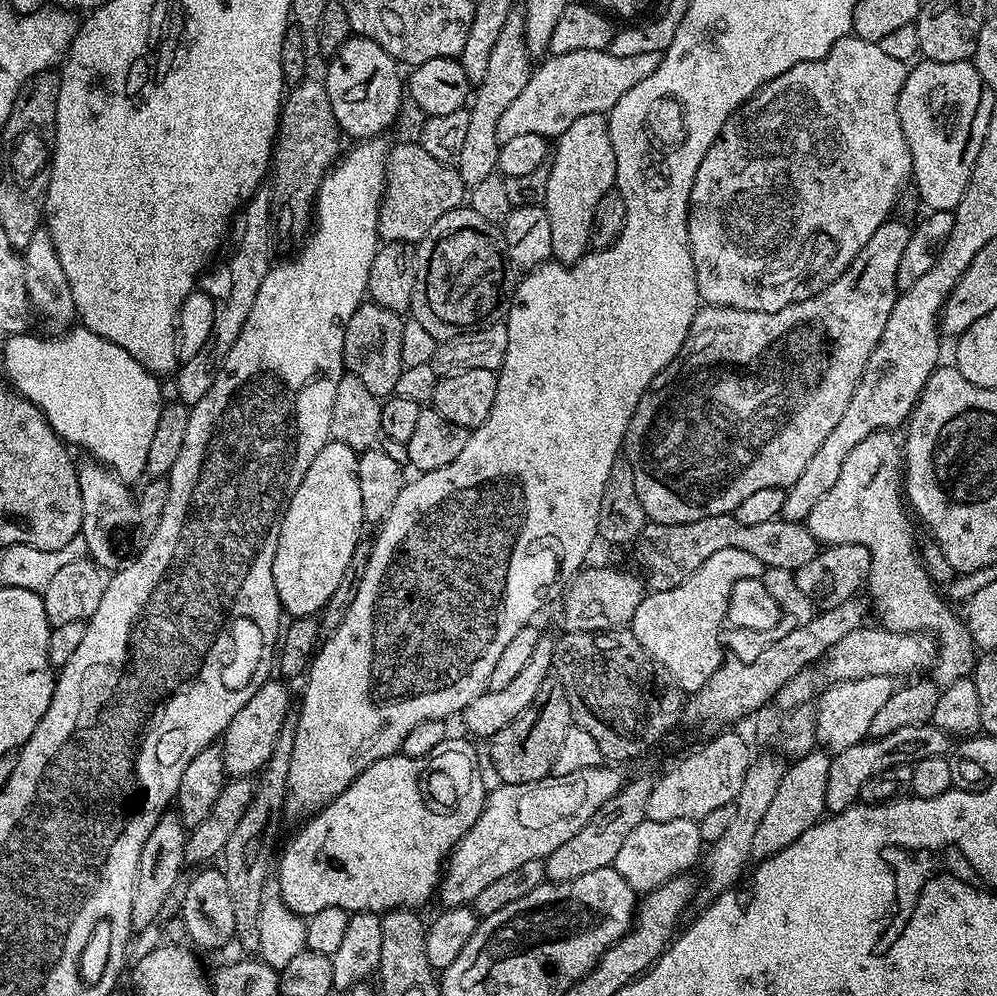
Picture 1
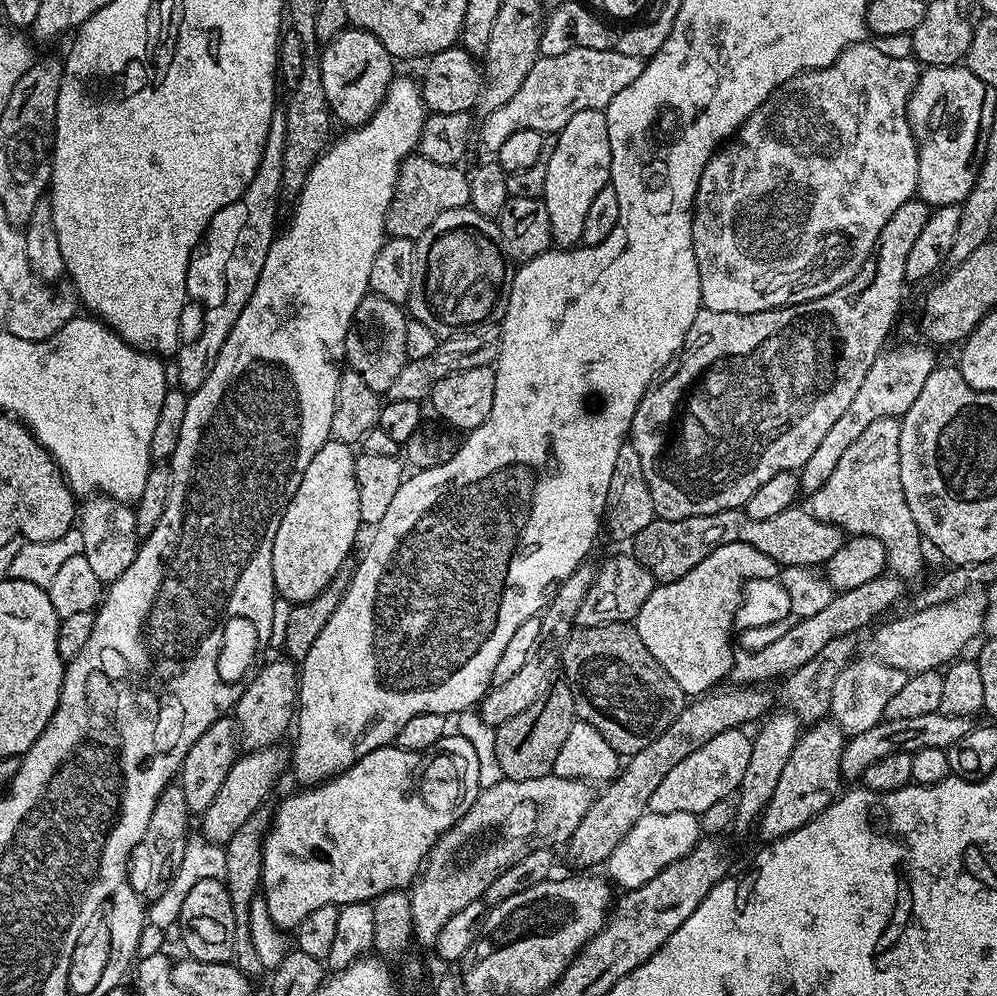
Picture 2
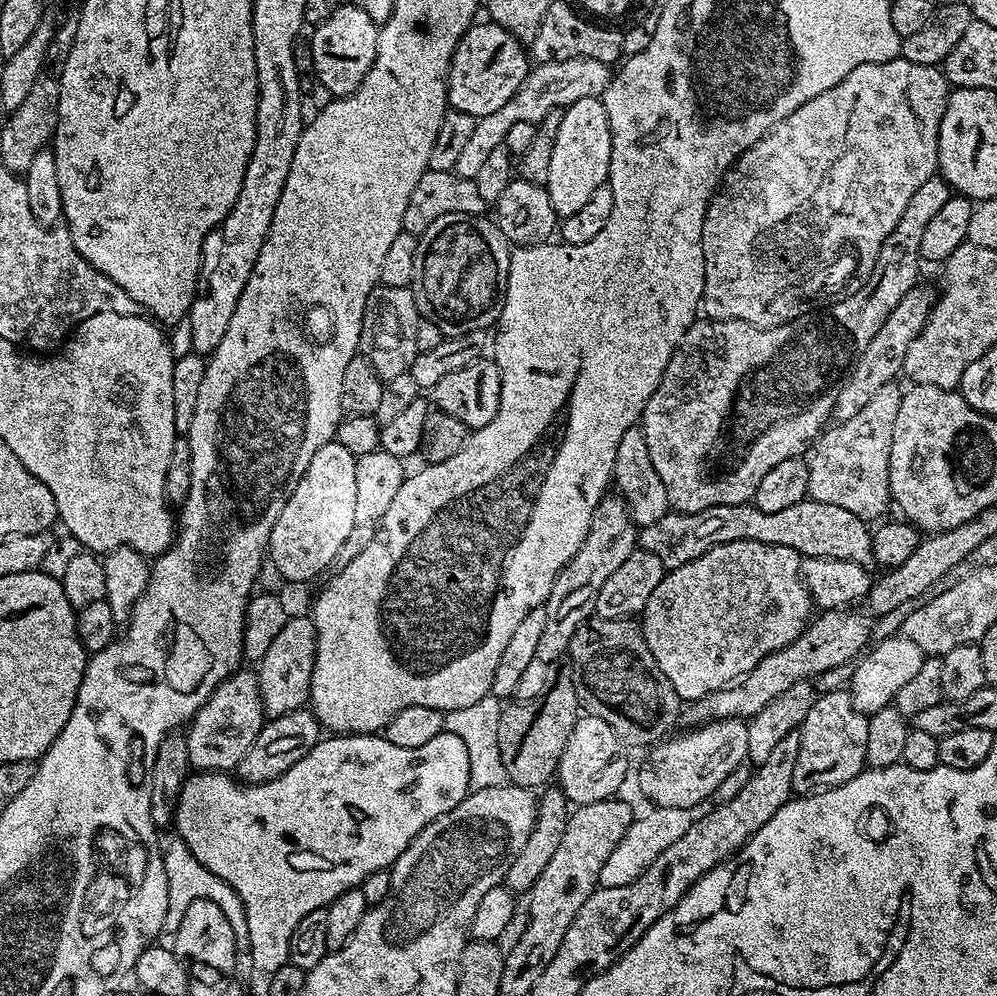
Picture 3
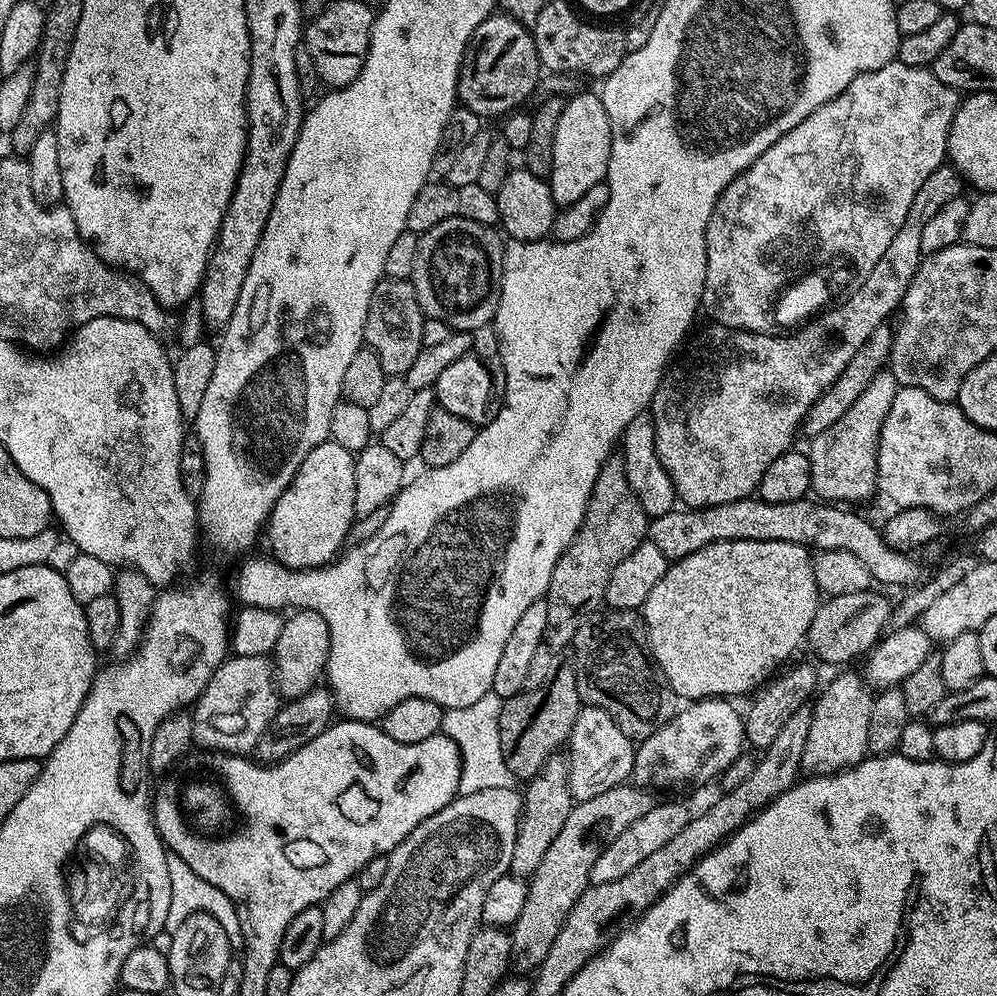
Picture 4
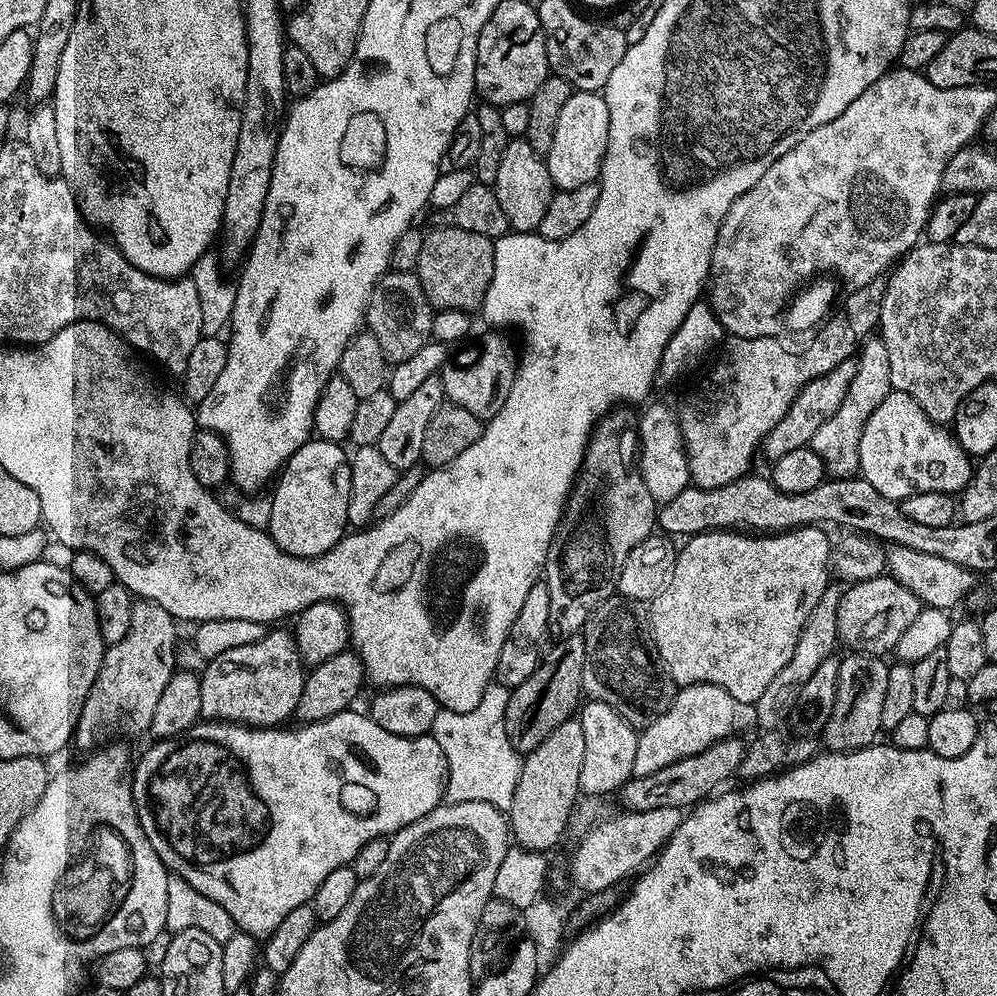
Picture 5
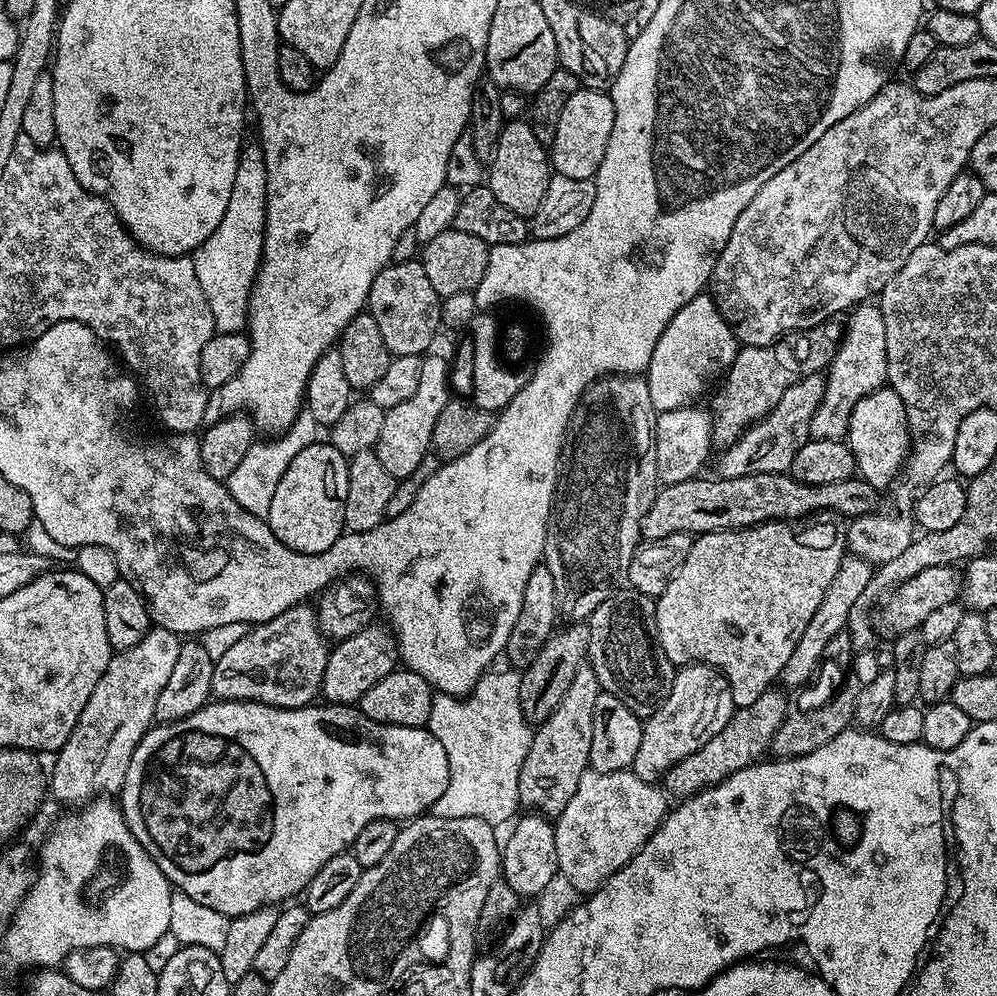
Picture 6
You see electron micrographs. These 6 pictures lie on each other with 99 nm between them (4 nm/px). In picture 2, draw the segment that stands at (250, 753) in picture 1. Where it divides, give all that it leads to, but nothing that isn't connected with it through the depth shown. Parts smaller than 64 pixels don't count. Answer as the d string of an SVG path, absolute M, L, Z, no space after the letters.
M283 659L270 661L264 669L261 667L248 681L248 688L234 707L238 736L245 749L265 748L268 744L275 744L287 728L289 731L293 727L294 713L298 708L300 673L291 659Z

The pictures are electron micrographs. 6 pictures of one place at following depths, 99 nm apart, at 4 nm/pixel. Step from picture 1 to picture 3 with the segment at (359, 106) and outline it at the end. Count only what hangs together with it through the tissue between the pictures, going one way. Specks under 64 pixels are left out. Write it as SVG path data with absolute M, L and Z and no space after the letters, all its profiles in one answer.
M344 2L338 10L334 10L334 14L330 14L330 18L326 18L326 22L315 25L313 32L316 33L310 39L310 47L313 52L315 79L319 87L332 92L328 94L336 98L351 96L374 66L380 37L377 21L358 10L352 3Z

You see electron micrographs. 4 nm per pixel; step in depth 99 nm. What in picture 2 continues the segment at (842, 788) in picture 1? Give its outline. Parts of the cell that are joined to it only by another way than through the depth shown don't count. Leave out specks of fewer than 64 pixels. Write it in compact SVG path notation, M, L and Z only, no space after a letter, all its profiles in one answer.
M942 711L934 714L903 716L897 720L885 719L883 722L874 725L870 730L855 733L845 743L841 775L845 781L859 781L870 762L874 762L880 756L890 752L903 750L913 753L922 748L943 748L946 750L950 746L954 746L954 742L958 742L958 738L966 738L966 734L970 734L973 726L974 720L971 716L959 716Z

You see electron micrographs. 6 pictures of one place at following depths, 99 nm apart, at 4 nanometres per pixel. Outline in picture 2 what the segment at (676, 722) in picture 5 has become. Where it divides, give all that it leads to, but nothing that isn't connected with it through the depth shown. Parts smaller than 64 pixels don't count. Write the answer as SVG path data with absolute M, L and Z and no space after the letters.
M735 728L718 734L718 738L710 738L706 746L694 750L690 758L682 758L662 782L650 794L647 811L658 814L678 814L679 812L701 813L710 810L714 802L733 795L742 782L742 774L746 774L746 766L750 762L752 736L747 731Z

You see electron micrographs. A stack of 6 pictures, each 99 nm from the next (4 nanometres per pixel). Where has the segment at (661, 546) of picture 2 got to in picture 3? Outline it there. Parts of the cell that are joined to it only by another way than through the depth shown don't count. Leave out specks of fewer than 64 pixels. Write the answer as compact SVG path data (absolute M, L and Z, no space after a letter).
M811 498L798 502L798 506L789 506L774 514L758 510L751 502L719 504L704 511L688 513L669 512L650 526L639 529L637 535L639 549L654 553L667 571L685 565L714 546L743 540L762 542L770 546L788 546L802 558L838 558L853 560L865 566L873 563L872 533L869 525L850 514L850 510L842 510L842 506L830 506Z

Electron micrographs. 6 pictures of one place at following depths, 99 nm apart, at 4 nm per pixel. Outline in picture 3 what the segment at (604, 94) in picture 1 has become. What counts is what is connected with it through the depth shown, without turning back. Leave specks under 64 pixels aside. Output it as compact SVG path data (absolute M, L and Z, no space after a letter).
M579 56L573 60L536 64L529 71L520 89L514 94L514 98L510 98L510 102L506 102L506 106L502 106L502 110L494 110L494 114L486 114L477 119L473 134L458 157L454 169L456 175L467 180L475 180L478 169L482 167L482 162L486 162L490 150L503 145L506 130L510 130L510 126L515 126L518 122L530 122L539 125L540 121L545 120L552 112L569 108L574 102L578 102L580 98L603 97L609 83L609 65L603 64L594 58Z

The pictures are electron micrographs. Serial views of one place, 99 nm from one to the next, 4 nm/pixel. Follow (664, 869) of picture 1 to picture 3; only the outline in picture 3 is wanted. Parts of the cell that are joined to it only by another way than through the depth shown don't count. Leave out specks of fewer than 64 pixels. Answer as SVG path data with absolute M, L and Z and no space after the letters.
M703 803L693 808L653 807L648 811L652 812L646 813L645 816L637 815L633 819L625 836L614 846L613 852L602 866L599 887L613 888L634 882L656 861L662 850L674 846L674 842L678 842L678 838L682 838L682 834L686 834L686 830L690 830L690 826L694 826L694 822L706 815L710 808L707 803Z

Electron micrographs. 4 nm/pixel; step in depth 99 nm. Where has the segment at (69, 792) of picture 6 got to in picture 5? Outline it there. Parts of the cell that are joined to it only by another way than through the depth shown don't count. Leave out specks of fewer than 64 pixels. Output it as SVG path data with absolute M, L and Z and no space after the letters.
M137 599L133 603L130 610L130 630L126 630L126 638L122 638L122 642L111 645L105 651L102 666L94 678L94 686L90 686L90 694L86 694L86 702L76 723L75 747L88 748L84 750L99 749L102 744L100 739L107 734L108 727L115 720L120 720L121 726L129 728L132 732L147 733L151 729L154 709L158 707L158 698L162 698L162 690L166 690L166 682L170 682L173 672L178 668L176 628L178 628L177 621L152 600Z

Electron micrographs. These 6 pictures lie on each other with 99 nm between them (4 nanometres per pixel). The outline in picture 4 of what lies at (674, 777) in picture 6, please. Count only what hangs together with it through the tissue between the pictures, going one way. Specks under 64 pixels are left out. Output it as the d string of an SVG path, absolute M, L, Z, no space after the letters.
M623 784L598 794L597 798L582 800L573 805L561 833L546 850L535 874L529 877L526 904L511 927L513 961L517 971L535 971L545 960L551 943L566 920L566 914L591 885L589 876L594 862L619 834L624 833L638 818L654 808L658 802L654 796L655 793L649 789Z

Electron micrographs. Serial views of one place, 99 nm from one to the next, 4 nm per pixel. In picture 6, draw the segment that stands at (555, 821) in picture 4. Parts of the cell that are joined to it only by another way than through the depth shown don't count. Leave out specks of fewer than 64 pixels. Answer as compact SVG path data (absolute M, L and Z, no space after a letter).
M581 666L554 714L535 725L530 750L526 750L526 762L522 762L522 774L518 774L518 794L525 809L555 818L566 810L566 802L574 798L578 778L582 778L588 768L590 737L594 730L594 701L601 690L592 667Z

